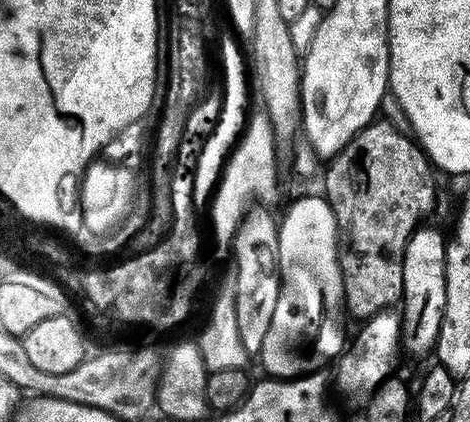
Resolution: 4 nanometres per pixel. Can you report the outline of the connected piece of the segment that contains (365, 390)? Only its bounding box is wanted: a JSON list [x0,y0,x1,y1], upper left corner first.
[335,310,402,399]

